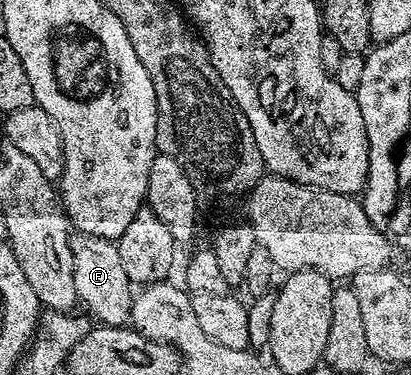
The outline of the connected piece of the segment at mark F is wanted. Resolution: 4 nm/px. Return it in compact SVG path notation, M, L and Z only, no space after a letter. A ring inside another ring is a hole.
M74 233L71 237L71 252L75 256L75 290L78 303L90 310L88 313L102 326L129 326L129 313L133 307L134 287L119 257L119 248L112 238L99 238L94 234Z

